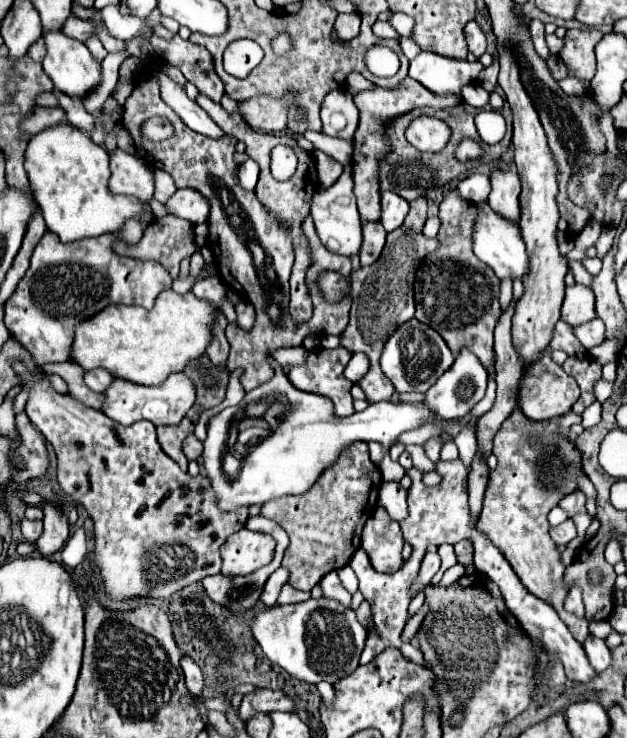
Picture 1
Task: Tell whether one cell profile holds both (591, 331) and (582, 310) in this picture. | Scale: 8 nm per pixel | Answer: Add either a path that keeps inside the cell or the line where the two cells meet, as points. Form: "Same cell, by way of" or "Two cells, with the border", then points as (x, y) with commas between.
Two cells, with the border (573, 327), (584, 325), (586, 322), (592, 321), (594, 318), (597, 317)

